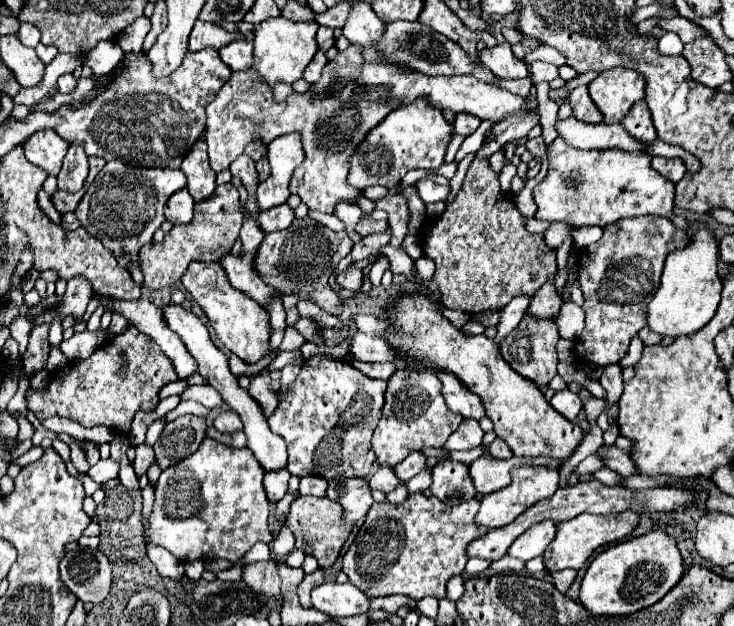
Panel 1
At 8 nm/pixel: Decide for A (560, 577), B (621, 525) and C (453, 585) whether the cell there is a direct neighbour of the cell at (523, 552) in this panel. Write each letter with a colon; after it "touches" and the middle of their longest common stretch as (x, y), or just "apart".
A: apart
B: touches (551, 540)
C: apart

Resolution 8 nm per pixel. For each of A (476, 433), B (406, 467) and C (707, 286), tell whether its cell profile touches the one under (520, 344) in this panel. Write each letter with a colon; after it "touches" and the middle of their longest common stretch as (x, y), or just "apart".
A: apart
B: apart
C: apart

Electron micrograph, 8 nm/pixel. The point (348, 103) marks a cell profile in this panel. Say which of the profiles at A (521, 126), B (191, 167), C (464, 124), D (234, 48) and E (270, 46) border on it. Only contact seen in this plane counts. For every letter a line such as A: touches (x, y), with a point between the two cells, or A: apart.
A: touches (519, 116)
B: touches (207, 155)
C: touches (471, 113)
D: touches (241, 70)
E: touches (262, 77)

